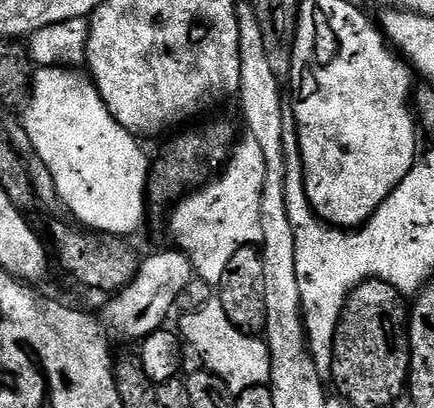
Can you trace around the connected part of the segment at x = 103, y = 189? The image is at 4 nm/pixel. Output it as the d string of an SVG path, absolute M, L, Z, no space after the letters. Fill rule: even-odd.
M38 67L34 71L31 95L23 115L29 141L33 143L36 159L43 161L47 170L51 170L56 199L62 200L73 211L72 219L78 225L97 234L137 232L145 220L145 192L147 196L151 160L149 164L148 158L141 153L138 137L127 131L107 110L97 85L88 75L81 74L71 68Z

